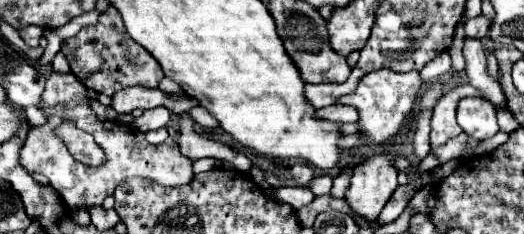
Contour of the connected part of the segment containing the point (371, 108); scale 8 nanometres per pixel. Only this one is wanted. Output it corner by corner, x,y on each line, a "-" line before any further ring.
374,70
372,74
366,74
360,80
358,88
352,94
342,96
338,104
348,104
358,108
360,112
358,126
360,126
360,132
366,136
366,142
380,144
386,138
394,136
402,126
402,122
414,112
414,104
420,88
422,88
422,78
416,70
410,70
404,74
392,72
392,70

